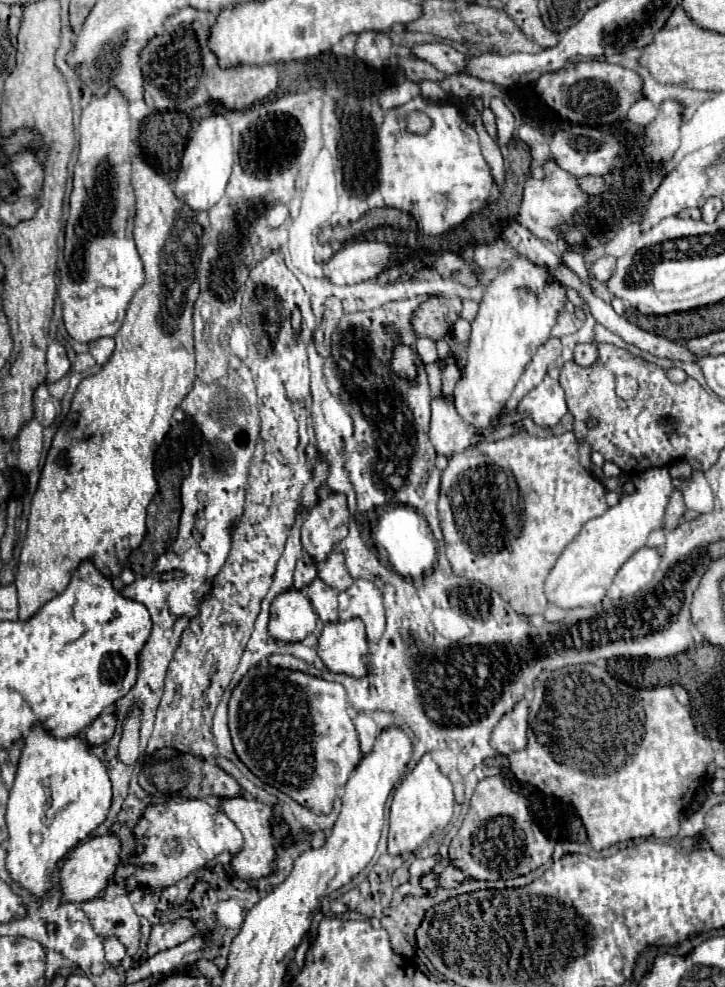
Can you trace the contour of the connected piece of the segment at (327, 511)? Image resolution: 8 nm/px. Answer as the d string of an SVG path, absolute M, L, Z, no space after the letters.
M330 493L308 511L302 523L302 545L314 561L324 561L348 535L350 511L344 493Z

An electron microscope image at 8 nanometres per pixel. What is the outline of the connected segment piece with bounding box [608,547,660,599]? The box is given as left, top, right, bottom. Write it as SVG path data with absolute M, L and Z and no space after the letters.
M644 547L636 551L616 573L612 587L608 589L610 599L622 599L632 597L636 591L640 591L644 585L648 585L660 565L660 555L656 549Z

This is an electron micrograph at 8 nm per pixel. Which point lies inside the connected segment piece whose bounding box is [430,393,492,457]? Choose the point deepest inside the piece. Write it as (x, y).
(449, 433)

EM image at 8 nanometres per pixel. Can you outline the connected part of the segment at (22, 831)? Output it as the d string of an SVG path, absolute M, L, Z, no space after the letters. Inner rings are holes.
M40 725L32 727L24 737L16 781L10 789L6 809L10 833L6 869L12 879L34 895L44 895L50 889L50 873L56 863L106 819L110 799L112 783L106 765L92 753L86 739L80 735L58 739ZM46 785L50 785L50 805ZM46 815L50 819L48 825L44 823Z

